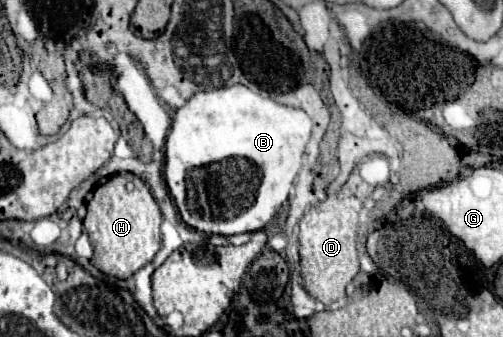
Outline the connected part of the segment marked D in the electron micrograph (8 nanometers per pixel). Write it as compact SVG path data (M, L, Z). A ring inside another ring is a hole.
M353 174L353 178L341 188L341 192L329 196L325 202L319 202L299 222L299 256L301 256L303 288L307 290L309 296L313 296L315 300L323 302L325 306L345 298L347 284L359 272L359 258L357 258L357 248L355 248L355 242L357 242L357 216L359 216L359 210L363 206L363 200L367 198L369 192L373 192L373 188L369 184L365 184L363 180L355 178L355 176L357 174Z

